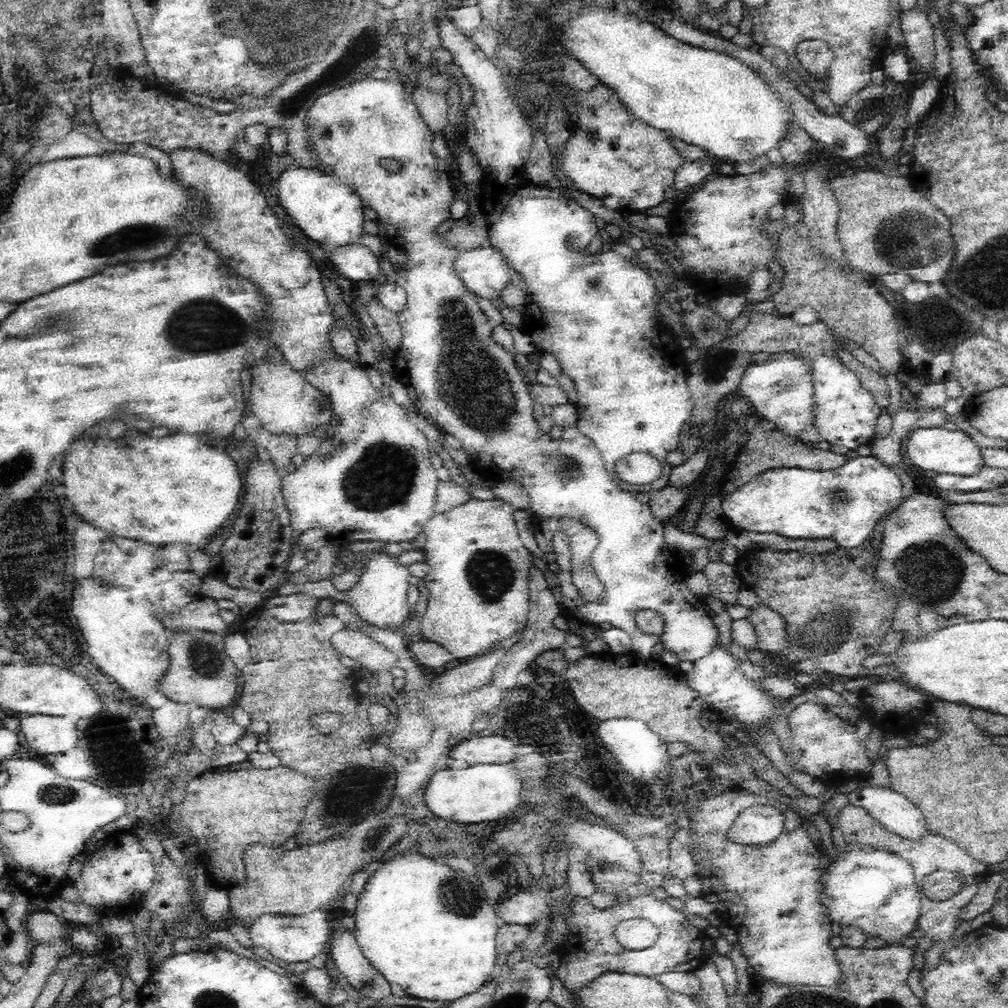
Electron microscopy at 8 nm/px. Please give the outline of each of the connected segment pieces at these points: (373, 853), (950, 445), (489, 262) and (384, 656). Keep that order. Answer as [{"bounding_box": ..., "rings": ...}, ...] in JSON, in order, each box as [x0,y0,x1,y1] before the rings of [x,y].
[{"bounding_box":[228,795,407,927],"rings":[[[395,795],[390,807],[376,816],[368,816],[368,820],[354,826],[344,834],[344,838],[288,851],[264,848],[259,844],[252,846],[244,854],[248,875],[246,886],[236,892],[228,892],[233,916],[248,927],[260,915],[303,915],[339,900],[350,876],[361,870],[370,858],[374,860],[402,838],[407,829],[405,810],[403,801]]]},{"bounding_box":[903,427,982,476],"rings":[[[940,427],[920,428],[910,432],[903,452],[912,466],[925,470],[925,472],[932,471],[937,474],[970,476],[982,468],[978,449],[977,443],[963,431],[953,431]]]},{"bounding_box":[453,247,510,298],"rings":[[[474,247],[462,249],[457,252],[453,260],[453,274],[464,285],[465,290],[484,298],[500,296],[500,292],[510,282],[510,268],[505,263],[504,257],[490,247]]]},{"bounding_box":[331,626,394,671],"rings":[[[346,626],[331,636],[333,648],[350,659],[356,660],[359,666],[372,671],[380,671],[383,667],[394,667],[394,657],[384,646],[358,628]]]}]

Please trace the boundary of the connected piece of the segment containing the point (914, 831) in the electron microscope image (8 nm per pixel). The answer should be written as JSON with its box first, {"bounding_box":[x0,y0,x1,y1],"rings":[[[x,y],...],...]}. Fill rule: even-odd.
{"bounding_box":[850,785,927,839],"rings":[[[870,785],[850,792],[854,805],[867,810],[882,828],[898,836],[915,839],[927,832],[923,814],[910,800],[891,787]]]}

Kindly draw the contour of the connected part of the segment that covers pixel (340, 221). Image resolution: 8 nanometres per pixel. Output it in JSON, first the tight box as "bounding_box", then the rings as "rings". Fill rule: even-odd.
{"bounding_box":[277,164,364,246],"rings":[[[292,164],[277,176],[277,185],[279,205],[292,218],[295,228],[300,228],[308,238],[316,240],[316,246],[322,241],[332,246],[359,243],[358,239],[364,233],[364,206],[358,196],[352,194],[352,189],[340,184],[336,176]]]}

